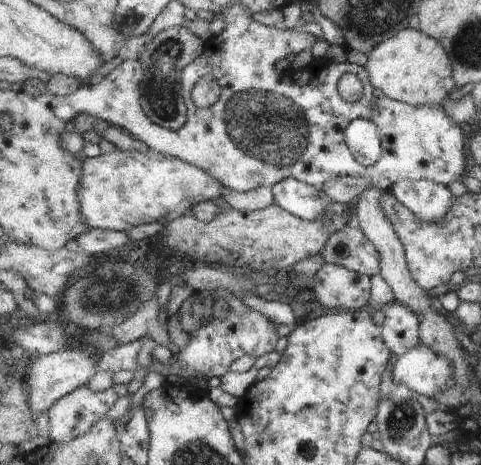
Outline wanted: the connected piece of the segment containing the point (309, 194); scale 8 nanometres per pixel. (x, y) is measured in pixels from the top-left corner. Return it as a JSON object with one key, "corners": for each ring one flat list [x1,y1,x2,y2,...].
{"corners":[[289,178,271,187,271,191,276,205,302,220,315,221,325,214,320,188]]}

